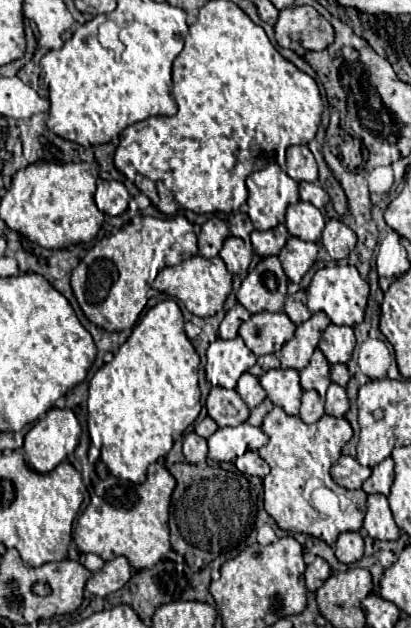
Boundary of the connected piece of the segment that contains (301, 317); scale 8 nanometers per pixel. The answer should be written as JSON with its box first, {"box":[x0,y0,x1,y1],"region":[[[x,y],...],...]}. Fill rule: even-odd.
{"box":[284,290,310,326],"region":[[[300,290],[292,296],[288,296],[286,300],[286,306],[284,306],[284,312],[288,314],[288,318],[298,326],[302,322],[306,322],[310,318],[310,312],[306,308],[306,292]]]}

